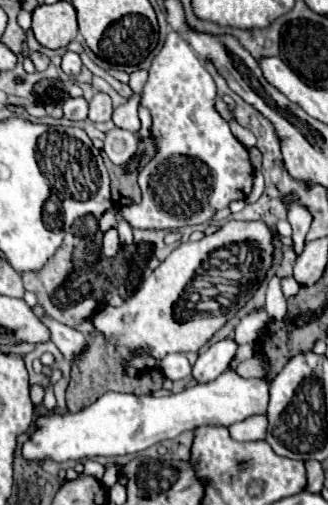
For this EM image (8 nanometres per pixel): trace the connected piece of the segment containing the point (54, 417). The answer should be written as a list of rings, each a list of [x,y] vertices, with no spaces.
[[[233,367],[225,369],[215,381],[193,385],[167,397],[129,395],[109,391],[77,413],[39,413],[35,429],[23,443],[21,455],[27,461],[83,461],[93,457],[133,455],[165,439],[175,439],[183,431],[203,425],[231,427],[253,415],[263,415],[269,403],[269,383],[265,379],[243,379]]]

